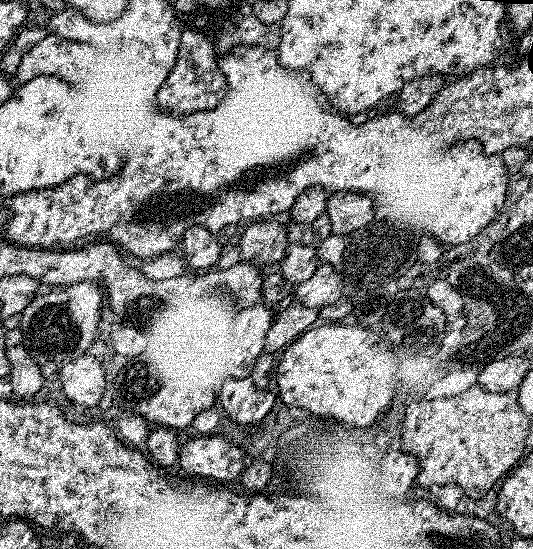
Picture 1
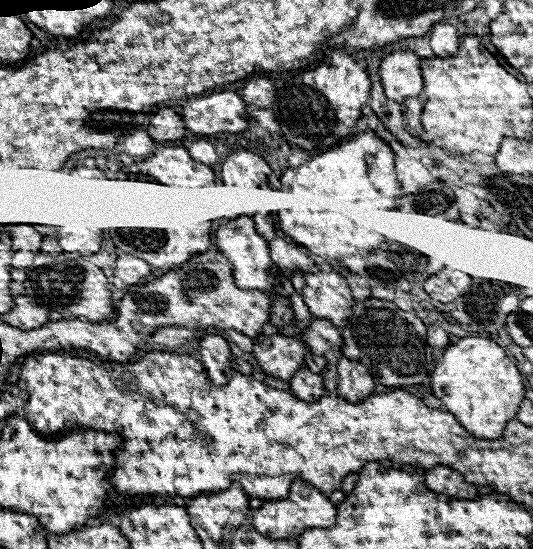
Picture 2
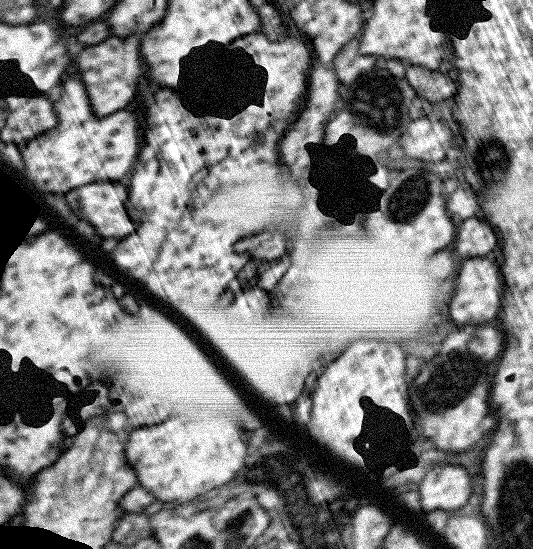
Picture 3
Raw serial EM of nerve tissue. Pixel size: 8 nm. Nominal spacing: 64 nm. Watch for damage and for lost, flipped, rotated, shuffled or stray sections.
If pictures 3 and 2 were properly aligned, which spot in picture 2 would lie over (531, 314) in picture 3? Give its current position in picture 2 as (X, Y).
(226, 56)

